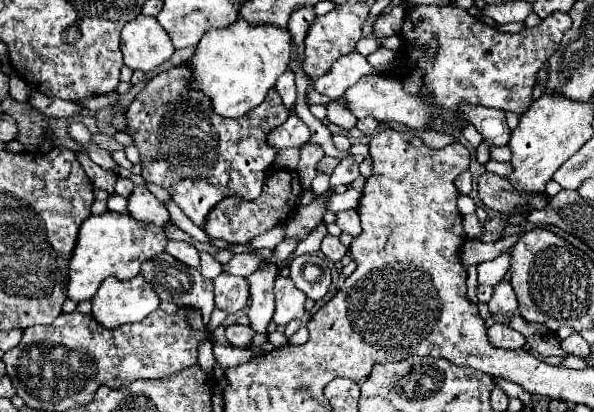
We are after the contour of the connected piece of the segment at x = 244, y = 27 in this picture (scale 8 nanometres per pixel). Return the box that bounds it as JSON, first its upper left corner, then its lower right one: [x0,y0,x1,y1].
[189,18,291,118]

